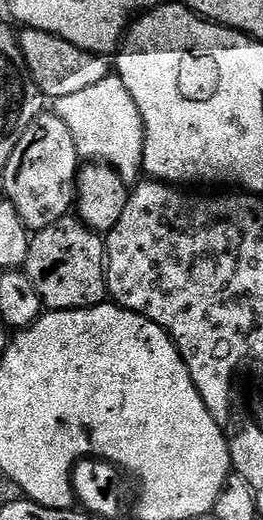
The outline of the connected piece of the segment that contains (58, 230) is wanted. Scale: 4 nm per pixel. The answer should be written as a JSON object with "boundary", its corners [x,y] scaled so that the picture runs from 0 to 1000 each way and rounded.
{"boundary":[[[255,413],[198,437],[125,450],[91,512],[99,535],[137,552],[179,596],[346,594],[407,577],[403,465],[323,427]]]}

